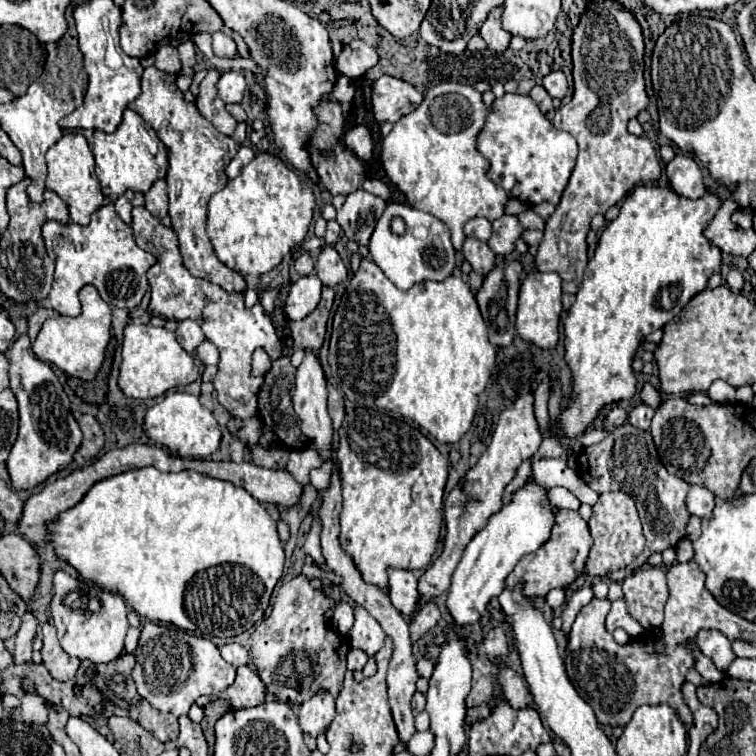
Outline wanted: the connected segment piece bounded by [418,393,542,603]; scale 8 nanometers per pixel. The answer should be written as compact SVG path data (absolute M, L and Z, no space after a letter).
M526 393L518 397L512 403L512 407L500 413L500 419L498 419L498 425L496 425L496 431L492 435L488 449L484 451L480 461L460 479L460 483L450 491L450 495L444 501L444 521L446 521L444 551L418 579L418 589L422 593L424 603L430 597L440 595L450 587L452 573L456 565L460 563L466 545L486 525L488 517L502 507L504 487L512 481L520 463L530 459L538 451L540 443L542 443L542 433L540 433L536 415L534 415L534 395Z

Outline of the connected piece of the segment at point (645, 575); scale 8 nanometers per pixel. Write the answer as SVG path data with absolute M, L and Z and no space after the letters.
M642 567L622 583L628 613L644 627L656 629L664 621L664 605L668 601L666 571L662 567Z

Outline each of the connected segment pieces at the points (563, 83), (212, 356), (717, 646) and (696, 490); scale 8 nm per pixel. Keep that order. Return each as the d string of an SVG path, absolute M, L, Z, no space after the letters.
M552 71L542 79L542 87L556 99L564 99L568 95L568 81L562 71Z
M208 339L196 349L196 355L200 357L200 361L204 363L204 365L216 365L218 363L218 349L214 347L214 343L210 343Z
M700 631L696 637L696 643L700 651L712 659L716 669L720 669L724 675L728 675L730 663L736 659L736 655L730 649L730 641L720 631Z
M692 485L690 487L690 493L686 497L686 507L692 515L700 517L700 519L706 519L712 515L712 509L714 509L714 495L702 487L702 485Z

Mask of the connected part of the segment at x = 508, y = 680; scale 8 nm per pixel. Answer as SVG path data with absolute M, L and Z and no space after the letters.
M504 669L504 671L500 671L498 681L502 685L502 691L504 691L508 703L514 709L522 709L526 705L526 695L528 695L528 687L526 687L524 679L516 671Z

